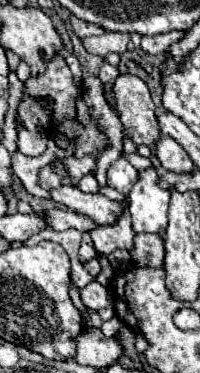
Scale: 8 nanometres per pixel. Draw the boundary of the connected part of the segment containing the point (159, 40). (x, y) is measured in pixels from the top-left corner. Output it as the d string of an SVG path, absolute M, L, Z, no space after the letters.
M170 31L170 33L162 33L162 35L154 35L154 37L142 37L140 47L142 47L146 53L160 55L160 53L164 53L174 41L178 41L182 35L184 35L184 31Z

